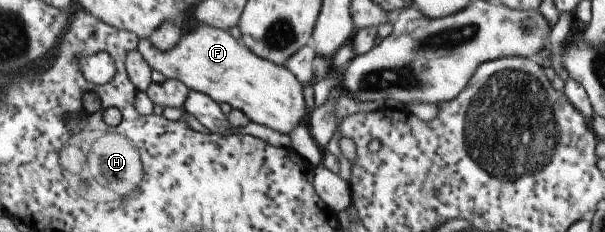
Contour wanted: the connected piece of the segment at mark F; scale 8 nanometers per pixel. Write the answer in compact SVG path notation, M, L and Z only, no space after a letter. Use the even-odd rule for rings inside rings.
M192 22L191 28L182 32L179 40L175 42L175 46L171 46L171 50L155 50L155 46L151 46L151 42L147 38L138 39L136 50L143 57L145 64L151 70L161 72L166 79L175 79L182 82L188 90L195 90L206 94L211 100L216 103L225 102L231 108L241 110L251 122L261 124L269 130L275 130L279 134L287 136L290 130L295 126L299 126L305 116L309 112L303 101L304 85L298 81L291 74L285 65L273 64L269 60L259 58L258 55L253 54L247 50L247 46L239 40L233 39L227 31L219 30L218 28L211 28L211 26L195 26Z

